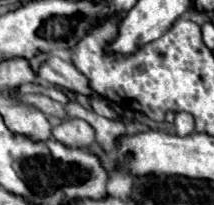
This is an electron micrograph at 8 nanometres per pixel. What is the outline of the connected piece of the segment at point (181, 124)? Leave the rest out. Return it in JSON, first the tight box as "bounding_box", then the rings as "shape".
{"bounding_box":[175,112,195,136],"shape":[[[177,112],[175,116],[175,130],[179,136],[187,136],[195,130],[195,118],[189,112]]]}

